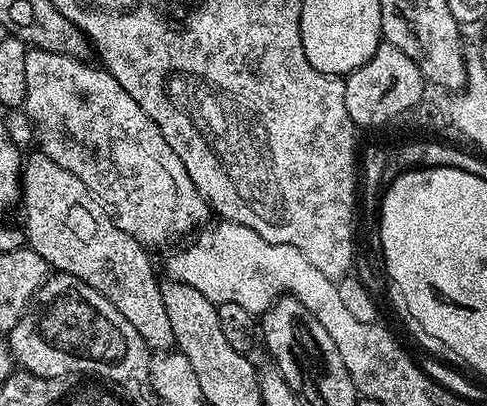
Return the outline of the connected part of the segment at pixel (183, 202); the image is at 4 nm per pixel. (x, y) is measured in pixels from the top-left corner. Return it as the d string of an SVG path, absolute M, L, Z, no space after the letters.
M39 48L27 51L24 70L28 77L24 112L34 123L37 147L56 162L56 166L64 166L64 170L76 174L80 182L84 182L86 190L106 205L116 226L120 226L124 234L132 234L132 238L147 246L170 244L173 240L181 241L211 219L212 209L200 190L196 190L192 178L188 178L184 162L176 158L172 146L164 142L164 134L160 134L156 122L140 110L136 98L132 98L132 94L128 94L112 74L98 66L89 68L81 59Z

